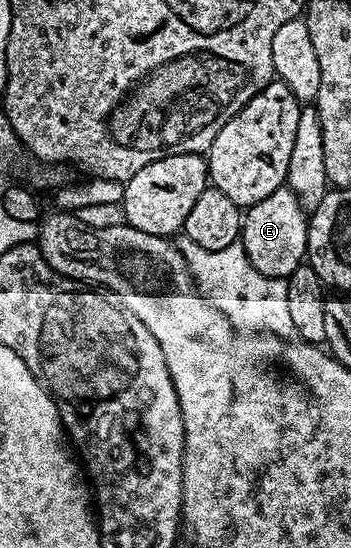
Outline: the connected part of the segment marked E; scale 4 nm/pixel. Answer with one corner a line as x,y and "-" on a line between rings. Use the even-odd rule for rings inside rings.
286,187
274,191
257,205
248,207
242,217
242,244
252,266
267,277
287,279
299,265
305,264
308,251
308,218
309,214
301,207
294,191

